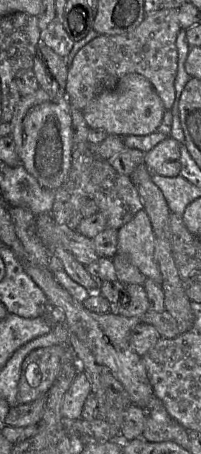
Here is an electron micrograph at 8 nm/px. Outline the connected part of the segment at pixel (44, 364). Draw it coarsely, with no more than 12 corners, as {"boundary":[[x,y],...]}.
{"boundary":[[65,345],[30,352],[22,363],[17,403],[46,396]]}

